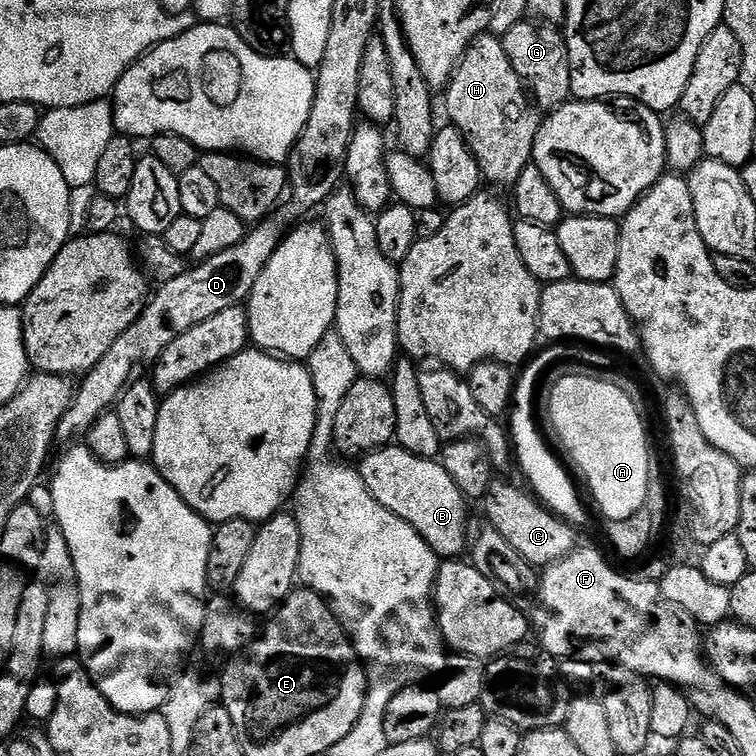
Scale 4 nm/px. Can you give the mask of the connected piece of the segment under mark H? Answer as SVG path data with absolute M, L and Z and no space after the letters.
M491 34L478 36L454 70L452 81L448 83L443 96L448 116L452 119L449 120L451 127L458 129L462 138L466 138L466 142L472 147L473 154L478 158L481 177L487 183L489 180L490 183L497 184L492 185L497 189L511 189L518 182L518 174L522 174L522 170L526 170L526 166L532 163L534 138L538 138L542 112L534 103L524 79L518 74L518 70L514 70L510 58L506 58L503 39Z

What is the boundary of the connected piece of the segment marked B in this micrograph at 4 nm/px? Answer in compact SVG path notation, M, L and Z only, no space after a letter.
M385 446L377 448L376 451L369 452L367 456L363 457L359 461L358 471L362 482L366 482L366 490L370 490L373 498L382 502L382 506L386 506L386 510L398 514L398 518L402 518L407 524L414 526L414 530L418 530L418 534L422 534L422 538L428 543L430 550L434 550L434 554L439 556L441 561L455 560L461 555L460 551L465 551L468 542L468 521L470 519L468 507L470 504L462 494L462 490L458 490L454 478L450 478L450 474L446 474L439 459L422 458L418 454L410 454L405 448L399 446Z

